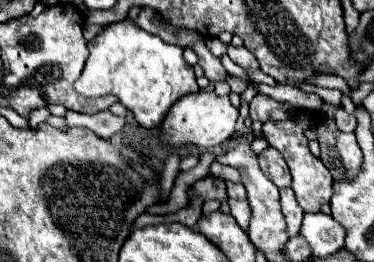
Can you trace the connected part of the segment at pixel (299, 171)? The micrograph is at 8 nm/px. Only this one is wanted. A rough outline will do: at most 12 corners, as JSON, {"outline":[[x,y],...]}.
{"outline":[[296,112],[262,124],[280,150],[304,212],[332,198],[332,176],[308,148],[306,130],[322,112]]}

